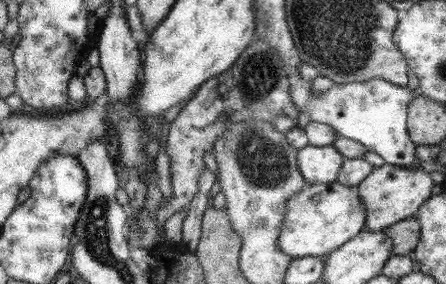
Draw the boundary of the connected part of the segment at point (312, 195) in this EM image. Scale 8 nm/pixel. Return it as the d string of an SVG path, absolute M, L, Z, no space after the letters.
M342 183L306 185L287 198L283 220L279 226L278 250L286 256L323 256L345 245L366 226L366 210L356 187Z

